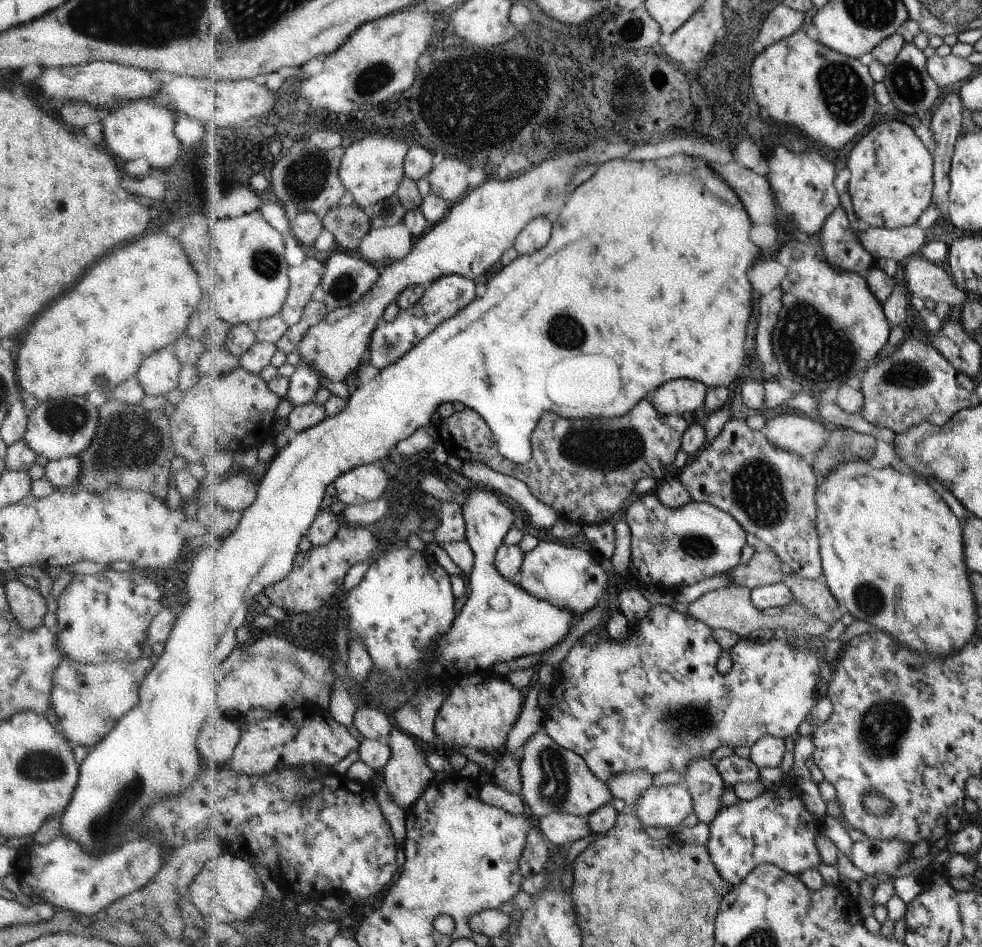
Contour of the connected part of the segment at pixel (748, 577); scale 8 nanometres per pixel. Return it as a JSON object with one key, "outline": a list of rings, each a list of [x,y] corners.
{"outline":[[[756,551],[754,556],[747,562],[740,562],[734,569],[728,572],[732,575],[732,585],[739,584],[749,589],[764,585],[773,585],[783,580],[781,559],[774,551]]]}

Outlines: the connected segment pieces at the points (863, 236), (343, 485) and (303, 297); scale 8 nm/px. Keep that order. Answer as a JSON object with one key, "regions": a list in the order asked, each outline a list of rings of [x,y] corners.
{"regions":[[[[917,224],[907,227],[864,227],[856,230],[860,244],[875,261],[894,258],[902,264],[908,257],[918,255],[930,239],[930,231],[920,229]]],[[[378,462],[362,465],[336,482],[338,498],[349,505],[363,505],[381,499],[390,486],[388,472]]],[[[308,257],[301,265],[291,267],[291,289],[282,312],[289,325],[294,326],[303,319],[316,288],[323,284],[326,268],[326,264],[315,257]]]]}

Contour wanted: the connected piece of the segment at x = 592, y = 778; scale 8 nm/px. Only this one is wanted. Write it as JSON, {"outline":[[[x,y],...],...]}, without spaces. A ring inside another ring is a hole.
{"outline":[[[540,731],[530,736],[521,754],[520,796],[536,819],[560,811],[587,818],[602,805],[613,802],[610,786],[591,770],[585,758],[575,751],[562,748],[548,733]]]}

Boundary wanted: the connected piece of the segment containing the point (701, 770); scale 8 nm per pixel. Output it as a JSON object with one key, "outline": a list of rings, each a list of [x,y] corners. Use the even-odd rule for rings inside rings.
{"outline":[[[696,757],[687,764],[684,783],[694,799],[694,809],[699,822],[708,824],[722,809],[721,795],[726,784],[709,758]]]}

